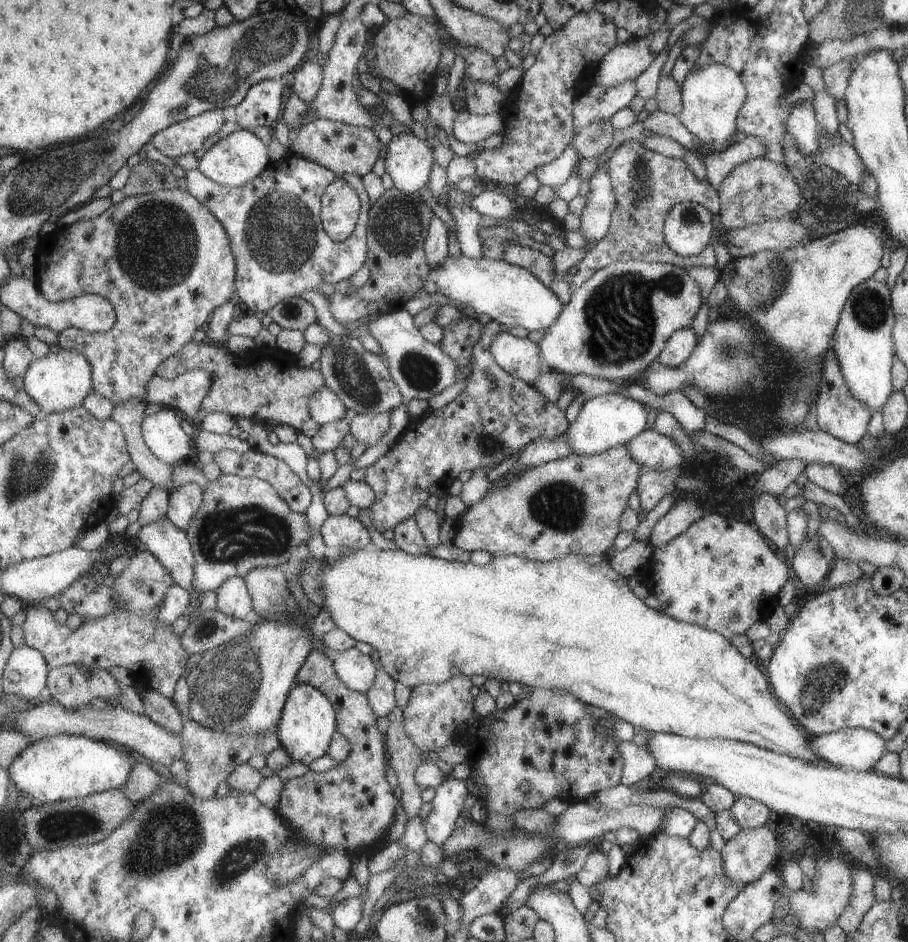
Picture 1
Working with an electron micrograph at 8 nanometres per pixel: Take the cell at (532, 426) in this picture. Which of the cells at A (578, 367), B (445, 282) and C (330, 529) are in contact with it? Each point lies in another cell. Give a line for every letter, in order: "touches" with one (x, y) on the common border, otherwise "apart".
A: apart
B: touches (495, 320)
C: touches (362, 521)

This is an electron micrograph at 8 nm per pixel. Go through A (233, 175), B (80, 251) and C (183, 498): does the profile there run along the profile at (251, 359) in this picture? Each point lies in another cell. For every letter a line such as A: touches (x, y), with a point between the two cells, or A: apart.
A: apart
B: touches (170, 355)
C: apart

